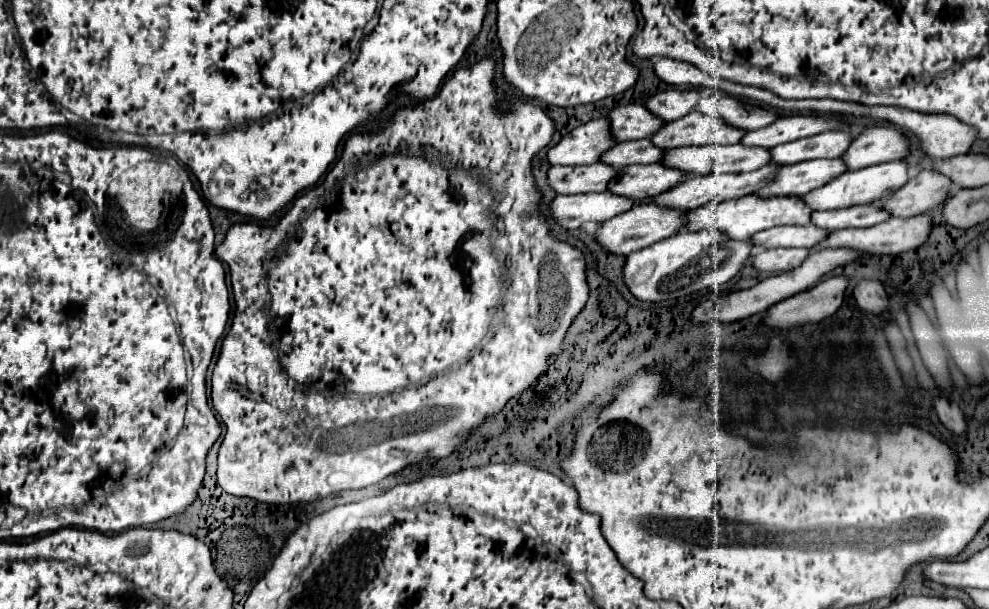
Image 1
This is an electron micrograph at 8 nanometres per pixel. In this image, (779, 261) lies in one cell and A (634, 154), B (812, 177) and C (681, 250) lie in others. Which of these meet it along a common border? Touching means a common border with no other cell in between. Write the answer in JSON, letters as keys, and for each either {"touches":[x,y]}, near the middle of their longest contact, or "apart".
{"A":"apart","B":"apart","C":{"touches":[750,254]}}

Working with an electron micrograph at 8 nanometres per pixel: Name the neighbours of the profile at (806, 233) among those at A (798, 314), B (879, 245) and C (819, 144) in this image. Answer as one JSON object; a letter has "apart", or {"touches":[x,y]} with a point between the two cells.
{"A":"apart","B":{"touches":[821,241]},"C":"apart"}

